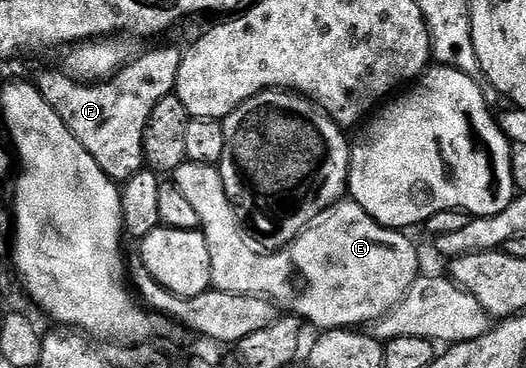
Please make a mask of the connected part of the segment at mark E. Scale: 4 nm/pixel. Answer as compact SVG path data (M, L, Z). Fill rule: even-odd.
M186 162L172 172L171 180L199 213L199 230L205 236L207 250L211 254L212 287L219 292L234 292L240 296L263 296L266 300L272 300L278 309L302 321L310 320L317 330L372 325L373 321L390 312L405 297L419 275L417 248L405 237L408 235L395 228L386 228L351 198L342 198L319 214L317 220L311 221L309 227L284 248L258 250L237 220L237 211L225 193L220 167Z

